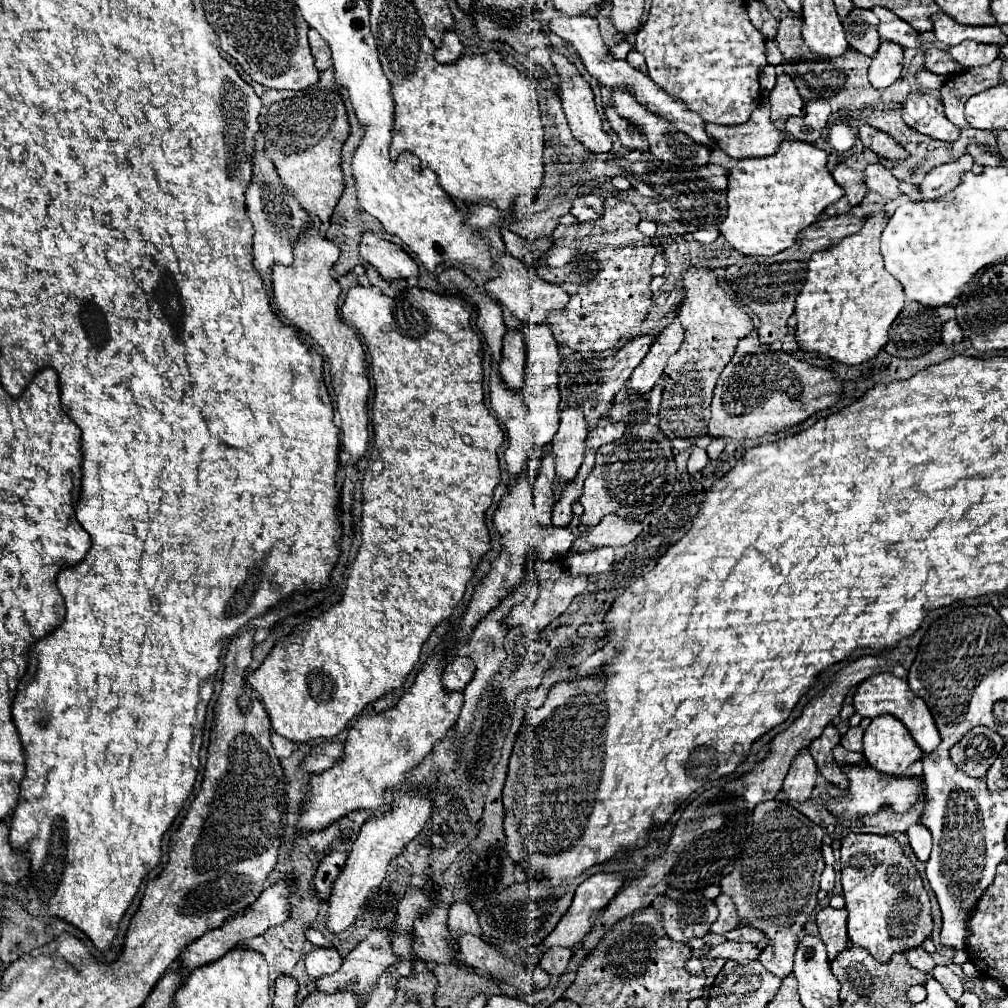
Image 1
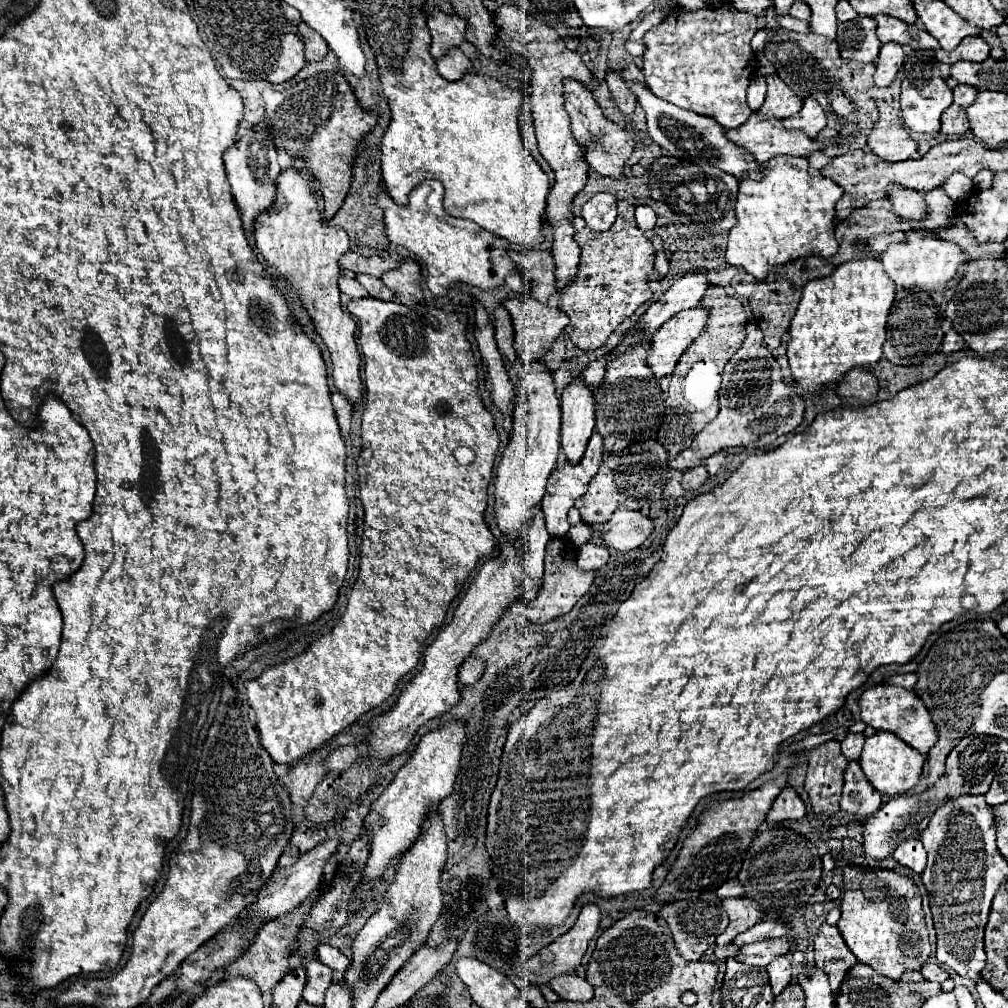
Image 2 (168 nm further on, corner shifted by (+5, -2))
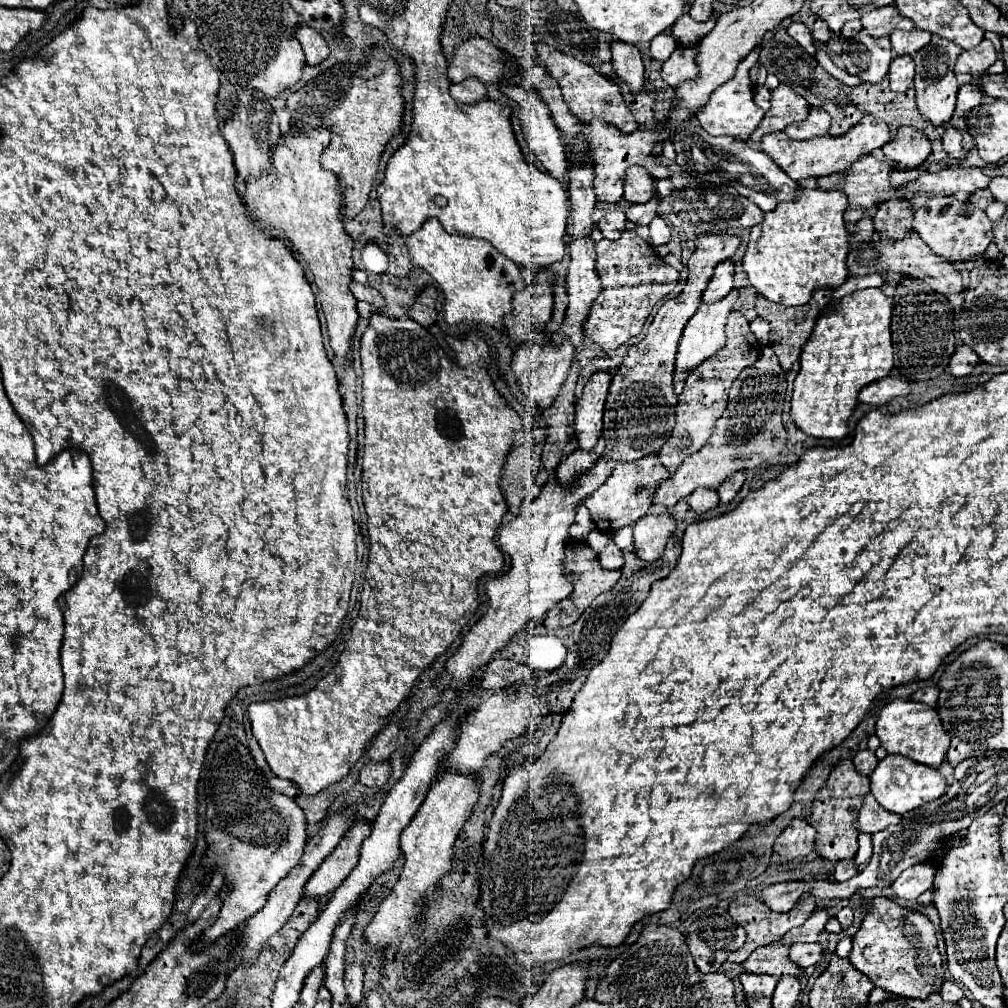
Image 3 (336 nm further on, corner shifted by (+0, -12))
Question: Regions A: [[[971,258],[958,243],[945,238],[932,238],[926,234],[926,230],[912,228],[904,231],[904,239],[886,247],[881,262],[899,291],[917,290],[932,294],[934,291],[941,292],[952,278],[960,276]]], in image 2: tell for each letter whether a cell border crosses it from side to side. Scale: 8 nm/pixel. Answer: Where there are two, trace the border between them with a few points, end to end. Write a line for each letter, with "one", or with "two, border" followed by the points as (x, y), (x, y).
A: one

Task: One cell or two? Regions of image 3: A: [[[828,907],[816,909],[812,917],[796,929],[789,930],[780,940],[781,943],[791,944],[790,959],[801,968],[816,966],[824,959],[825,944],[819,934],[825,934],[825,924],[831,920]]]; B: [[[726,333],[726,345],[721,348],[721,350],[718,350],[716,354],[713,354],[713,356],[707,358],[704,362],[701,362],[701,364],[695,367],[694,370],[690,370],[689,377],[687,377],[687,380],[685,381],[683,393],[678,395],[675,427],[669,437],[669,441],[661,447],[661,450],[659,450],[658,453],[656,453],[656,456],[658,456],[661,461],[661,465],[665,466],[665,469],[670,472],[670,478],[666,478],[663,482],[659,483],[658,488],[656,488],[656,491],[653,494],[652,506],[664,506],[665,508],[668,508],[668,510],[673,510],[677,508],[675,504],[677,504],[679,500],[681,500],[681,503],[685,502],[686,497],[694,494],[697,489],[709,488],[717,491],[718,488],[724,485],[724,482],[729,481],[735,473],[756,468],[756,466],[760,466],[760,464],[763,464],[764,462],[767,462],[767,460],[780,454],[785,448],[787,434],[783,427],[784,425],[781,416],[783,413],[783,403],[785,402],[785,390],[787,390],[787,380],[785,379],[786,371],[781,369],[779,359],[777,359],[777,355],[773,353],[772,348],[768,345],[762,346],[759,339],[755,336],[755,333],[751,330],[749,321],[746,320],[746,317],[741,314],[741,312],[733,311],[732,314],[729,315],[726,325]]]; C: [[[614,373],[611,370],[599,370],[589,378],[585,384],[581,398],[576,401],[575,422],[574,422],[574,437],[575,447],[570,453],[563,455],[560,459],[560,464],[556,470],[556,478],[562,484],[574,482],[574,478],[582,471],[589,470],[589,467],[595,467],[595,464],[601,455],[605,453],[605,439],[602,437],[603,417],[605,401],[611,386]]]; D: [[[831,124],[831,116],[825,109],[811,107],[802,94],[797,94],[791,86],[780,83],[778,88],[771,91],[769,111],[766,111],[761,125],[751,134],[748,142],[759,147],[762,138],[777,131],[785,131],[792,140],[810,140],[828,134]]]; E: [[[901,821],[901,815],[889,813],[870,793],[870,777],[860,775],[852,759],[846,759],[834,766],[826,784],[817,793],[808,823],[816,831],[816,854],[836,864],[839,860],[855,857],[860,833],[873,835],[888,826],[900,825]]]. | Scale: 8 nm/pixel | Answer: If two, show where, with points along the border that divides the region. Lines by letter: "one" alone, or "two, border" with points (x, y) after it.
A: two, border (820, 942), (796, 942), (791, 945)
B: two, border (763, 346), (759, 356), (733, 380), (725, 408), (706, 442), (671, 475)
C: two, border (601, 437), (590, 449), (574, 447)
D: two, border (812, 107), (803, 119), (790, 123), (784, 130)
E: two, border (869, 793), (864, 796), (855, 821), (855, 825), (860, 832)

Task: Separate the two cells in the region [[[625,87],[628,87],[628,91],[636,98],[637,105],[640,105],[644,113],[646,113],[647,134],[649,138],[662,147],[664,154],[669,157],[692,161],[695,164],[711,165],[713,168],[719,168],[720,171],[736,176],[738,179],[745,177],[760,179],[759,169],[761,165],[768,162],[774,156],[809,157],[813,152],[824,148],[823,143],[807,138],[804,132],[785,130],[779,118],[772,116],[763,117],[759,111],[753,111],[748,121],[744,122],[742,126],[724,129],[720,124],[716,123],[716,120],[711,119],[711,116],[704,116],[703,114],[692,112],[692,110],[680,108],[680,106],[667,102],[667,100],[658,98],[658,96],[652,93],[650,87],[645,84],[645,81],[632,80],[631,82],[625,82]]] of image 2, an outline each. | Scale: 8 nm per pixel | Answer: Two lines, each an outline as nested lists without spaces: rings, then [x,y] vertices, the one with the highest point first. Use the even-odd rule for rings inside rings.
[[[645,81],[625,82],[625,87],[628,87],[628,91],[636,98],[637,105],[640,105],[646,113],[647,134],[662,147],[664,154],[692,161],[695,164],[711,165],[738,179],[745,177],[760,179],[760,163],[754,160],[752,154],[746,152],[744,148],[730,142],[724,135],[725,129],[717,124],[716,120],[711,119],[711,116],[680,108],[667,100],[658,98],[645,84]]]
[[[753,111],[748,121],[744,122],[742,126],[725,129],[724,135],[730,142],[734,142],[734,144],[752,154],[754,160],[757,160],[760,165],[765,164],[774,156],[809,157],[813,152],[824,148],[823,143],[819,143],[815,139],[807,138],[804,132],[785,130],[779,118],[772,116],[763,117],[759,111]]]

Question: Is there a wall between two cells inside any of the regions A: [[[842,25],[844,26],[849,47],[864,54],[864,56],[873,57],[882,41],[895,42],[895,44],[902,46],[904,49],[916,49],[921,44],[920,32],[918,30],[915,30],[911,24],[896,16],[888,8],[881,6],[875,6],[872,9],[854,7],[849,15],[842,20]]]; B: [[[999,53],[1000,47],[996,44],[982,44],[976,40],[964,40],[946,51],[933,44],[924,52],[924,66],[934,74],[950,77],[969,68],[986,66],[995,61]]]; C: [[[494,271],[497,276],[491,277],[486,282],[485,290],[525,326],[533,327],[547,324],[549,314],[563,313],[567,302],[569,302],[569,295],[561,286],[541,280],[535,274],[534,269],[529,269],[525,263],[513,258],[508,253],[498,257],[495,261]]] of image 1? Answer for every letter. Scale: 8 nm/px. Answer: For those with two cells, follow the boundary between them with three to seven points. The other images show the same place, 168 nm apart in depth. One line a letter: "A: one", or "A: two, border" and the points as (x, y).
A: two, border (872, 9), (872, 13), (878, 21), (877, 33), (882, 40)
B: two, border (945, 51), (961, 65), (968, 68)
C: one

